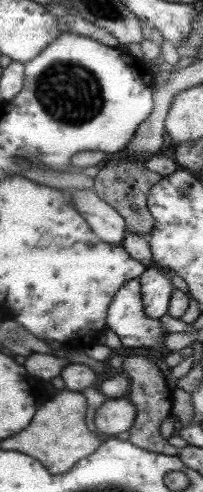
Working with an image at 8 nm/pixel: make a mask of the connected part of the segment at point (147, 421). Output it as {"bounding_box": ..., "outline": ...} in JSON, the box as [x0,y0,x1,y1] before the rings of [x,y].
{"bounding_box":[120,356,181,456],"outline":[[[121,356],[123,364],[120,368],[126,376],[129,376],[130,380],[126,400],[135,409],[135,419],[128,430],[127,441],[148,452],[162,453],[166,456],[177,455],[181,448],[170,445],[167,439],[162,438],[160,434],[160,423],[170,415],[172,402],[172,390],[168,388],[162,372],[150,360],[145,360],[142,356]]]}

